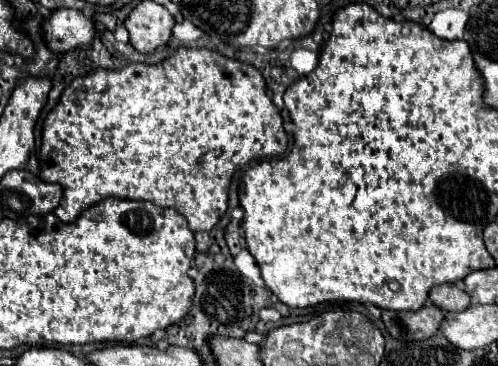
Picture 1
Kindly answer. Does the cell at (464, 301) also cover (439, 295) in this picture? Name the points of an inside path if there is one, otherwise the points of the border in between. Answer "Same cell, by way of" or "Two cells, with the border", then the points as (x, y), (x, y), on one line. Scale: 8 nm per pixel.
Same cell, by way of (452, 300)

